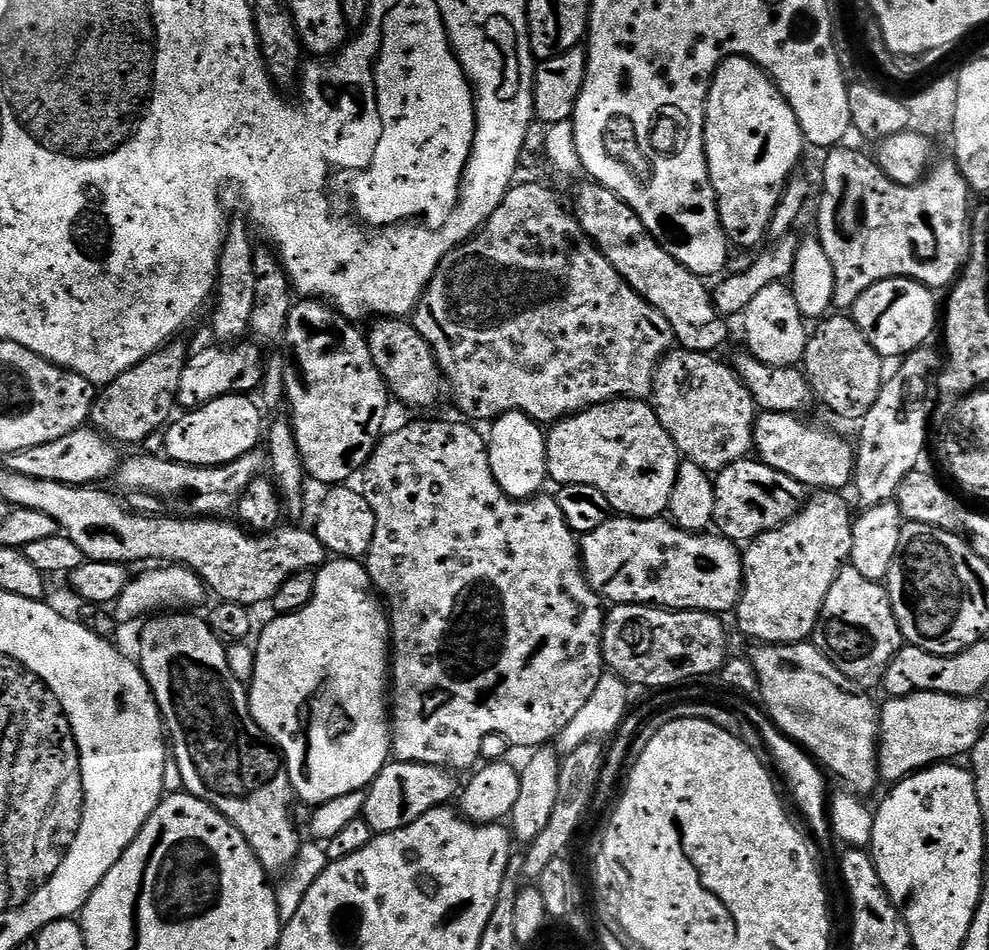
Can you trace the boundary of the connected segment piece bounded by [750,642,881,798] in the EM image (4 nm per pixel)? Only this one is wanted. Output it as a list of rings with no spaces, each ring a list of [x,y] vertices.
[[[805,642],[802,644],[760,644],[750,653],[750,659],[754,670],[758,674],[758,682],[760,683],[759,699],[764,699],[767,715],[780,727],[784,735],[789,736],[791,740],[796,741],[801,748],[805,749],[813,760],[819,762],[829,773],[833,772],[836,776],[841,776],[845,780],[847,787],[851,789],[855,795],[861,798],[868,798],[868,795],[875,790],[876,784],[881,783],[880,778],[880,761],[878,759],[878,745],[880,742],[880,708],[871,700],[869,693],[860,685],[855,684],[853,680],[848,679],[846,674],[842,674],[842,670],[838,670],[838,666],[834,666],[834,662],[830,662],[830,658],[826,658],[826,654],[822,654],[815,643]]]

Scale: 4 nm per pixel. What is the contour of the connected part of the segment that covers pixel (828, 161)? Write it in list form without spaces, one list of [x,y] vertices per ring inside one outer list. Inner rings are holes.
[[[841,146],[833,148],[827,153],[828,156],[824,160],[824,189],[819,189],[818,200],[820,196],[820,205],[816,208],[816,228],[818,239],[822,247],[826,250],[826,254],[830,257],[830,262],[834,266],[834,298],[833,305],[840,310],[851,310],[858,302],[858,298],[862,298],[862,294],[866,290],[870,290],[870,286],[874,286],[878,282],[886,282],[901,276],[907,280],[916,280],[919,284],[924,284],[926,287],[933,290],[947,289],[949,285],[955,281],[956,277],[960,275],[964,261],[968,258],[968,246],[970,243],[970,204],[968,208],[968,196],[970,197],[970,189],[966,178],[960,173],[960,168],[956,164],[955,159],[948,158],[935,165],[929,171],[928,175],[918,184],[911,184],[910,186],[902,186],[898,182],[891,180],[876,163],[875,159],[863,156],[860,152],[855,152],[849,146]]]

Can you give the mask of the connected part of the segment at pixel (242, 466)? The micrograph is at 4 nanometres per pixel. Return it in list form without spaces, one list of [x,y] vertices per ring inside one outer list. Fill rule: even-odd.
[[[263,451],[247,452],[229,464],[217,468],[199,468],[179,464],[160,454],[139,454],[123,461],[115,472],[114,480],[124,487],[125,493],[145,492],[172,504],[177,513],[185,518],[220,518],[231,513],[240,495],[265,471],[266,456]]]

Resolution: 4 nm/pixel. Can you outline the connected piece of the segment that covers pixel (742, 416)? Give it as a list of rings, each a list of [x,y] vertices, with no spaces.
[[[673,350],[663,361],[654,389],[654,407],[658,422],[662,422],[666,434],[670,434],[676,451],[683,459],[702,466],[710,474],[721,472],[726,466],[745,459],[753,451],[758,415],[756,400],[748,393],[748,387],[729,365],[727,368],[722,361],[716,359],[720,358],[707,352]]]

